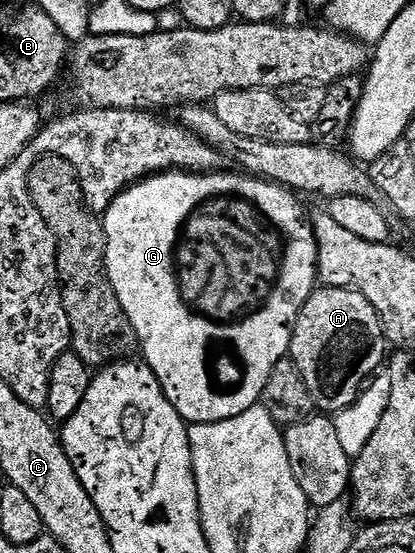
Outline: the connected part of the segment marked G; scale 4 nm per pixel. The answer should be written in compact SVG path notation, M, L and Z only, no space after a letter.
M169 170L147 177L139 184L125 188L114 198L114 202L102 216L108 239L106 270L114 286L114 294L118 294L118 302L122 302L126 318L130 318L138 334L139 351L144 352L143 363L147 364L148 369L158 378L166 398L170 398L174 410L178 410L180 417L188 424L209 424L222 422L226 418L238 418L242 410L250 410L261 403L270 370L274 370L274 366L289 355L292 347L292 327L296 324L302 306L306 306L306 302L318 287L316 235L309 217L304 217L304 208L300 205L301 197L291 188L284 188L273 180L261 180L259 176L241 174L236 170L224 171L213 170L197 174Z

